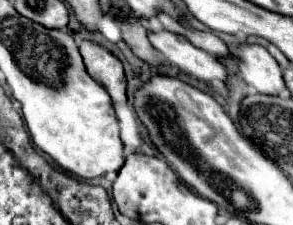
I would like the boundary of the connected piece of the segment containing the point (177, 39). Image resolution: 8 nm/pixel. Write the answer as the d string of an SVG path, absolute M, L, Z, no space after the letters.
M163 28L147 30L147 36L149 42L165 56L165 60L169 60L181 72L187 72L201 82L215 82L227 78L225 66L215 56L195 48L185 36Z

